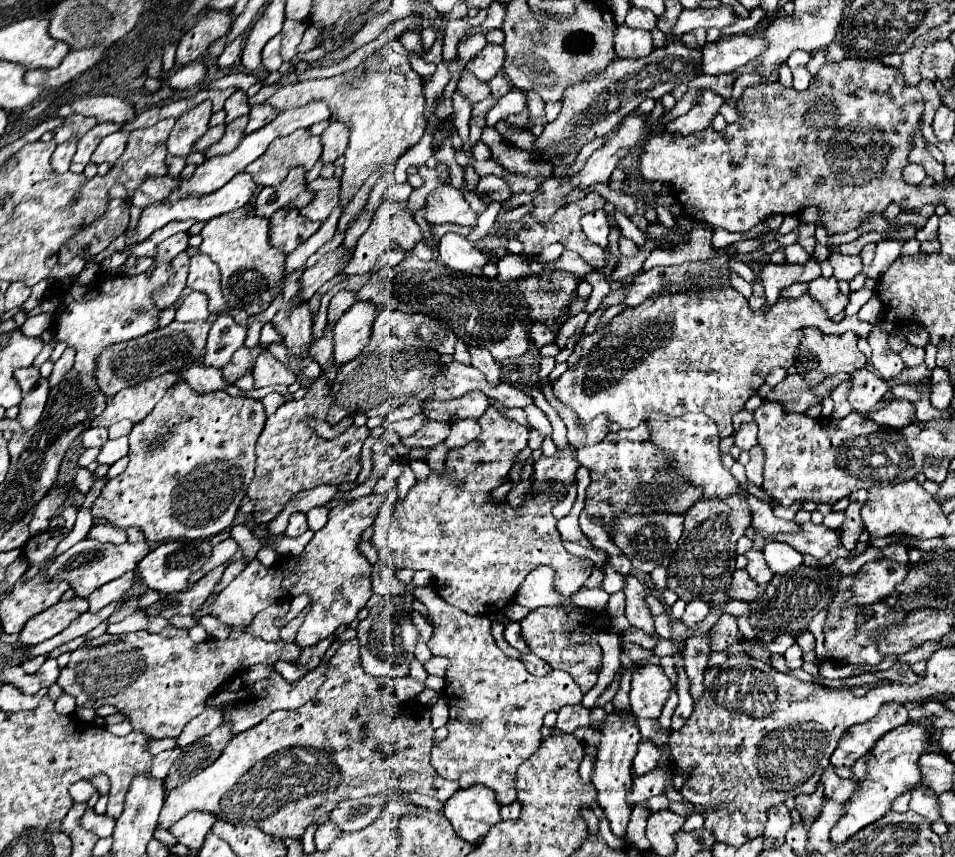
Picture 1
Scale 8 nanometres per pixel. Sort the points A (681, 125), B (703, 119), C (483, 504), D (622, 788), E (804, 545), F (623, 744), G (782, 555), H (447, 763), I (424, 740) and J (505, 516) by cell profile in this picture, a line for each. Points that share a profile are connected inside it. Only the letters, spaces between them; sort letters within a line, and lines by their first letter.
A B
C J
D F
E
G
H
I

